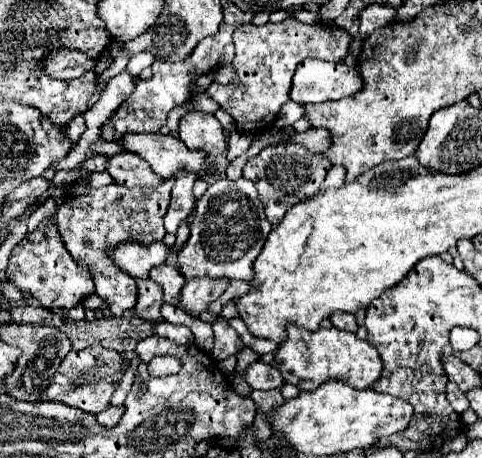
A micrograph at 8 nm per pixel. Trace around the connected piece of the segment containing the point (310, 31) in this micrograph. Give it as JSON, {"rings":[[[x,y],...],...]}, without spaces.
{"rings":[[[292,16],[278,24],[242,24],[232,38],[236,46],[236,56],[232,60],[232,66],[236,66],[236,76],[230,84],[214,82],[206,94],[216,100],[218,106],[226,110],[244,132],[260,132],[272,126],[280,108],[290,100],[292,76],[304,58],[320,58],[326,62],[344,60],[348,46],[354,40],[338,26],[328,26],[322,22],[302,24]]]}

